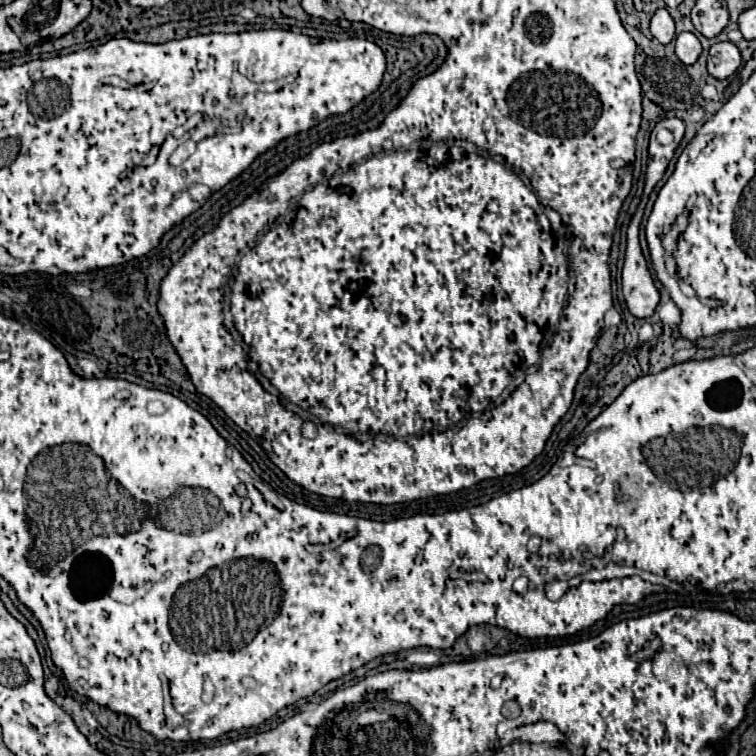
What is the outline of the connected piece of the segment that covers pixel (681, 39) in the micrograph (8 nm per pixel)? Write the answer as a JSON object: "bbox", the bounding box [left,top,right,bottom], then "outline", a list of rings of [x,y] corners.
{"bbox":[675,31,701,65],"outline":[[[685,31],[685,33],[679,33],[677,35],[677,41],[675,41],[675,55],[685,63],[685,65],[693,65],[699,55],[701,55],[701,43],[699,39]]]}

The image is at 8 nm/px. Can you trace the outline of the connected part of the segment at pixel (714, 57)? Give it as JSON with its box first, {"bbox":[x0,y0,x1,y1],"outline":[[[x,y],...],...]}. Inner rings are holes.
{"bbox":[707,41,741,79],"outline":[[[731,41],[711,45],[709,59],[707,59],[707,69],[715,79],[727,79],[739,67],[741,67],[741,53]]]}

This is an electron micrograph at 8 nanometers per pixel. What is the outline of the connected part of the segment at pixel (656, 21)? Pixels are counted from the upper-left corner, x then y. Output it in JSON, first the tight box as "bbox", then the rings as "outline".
{"bbox":[651,9,675,45],"outline":[[[657,9],[655,15],[651,17],[651,35],[659,43],[663,43],[663,45],[673,41],[673,37],[675,37],[675,23],[673,23],[673,19],[671,19],[667,9]]]}

